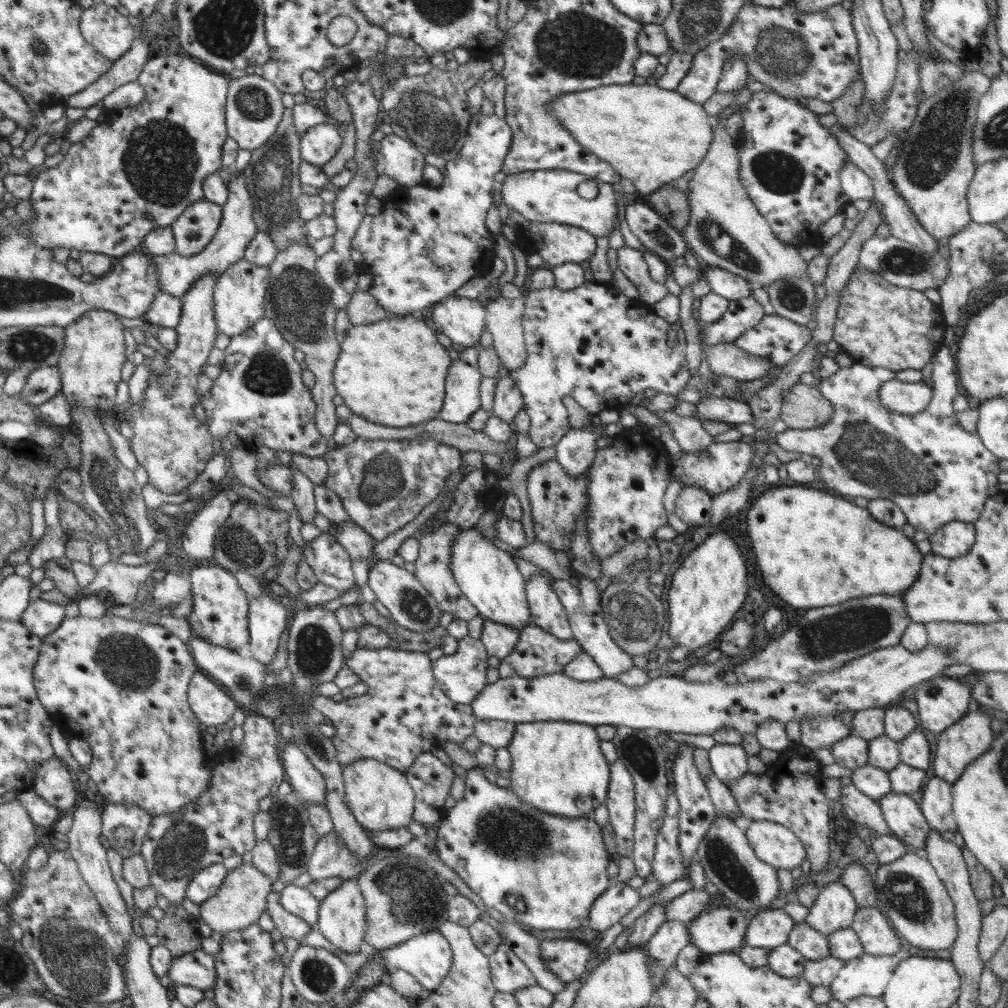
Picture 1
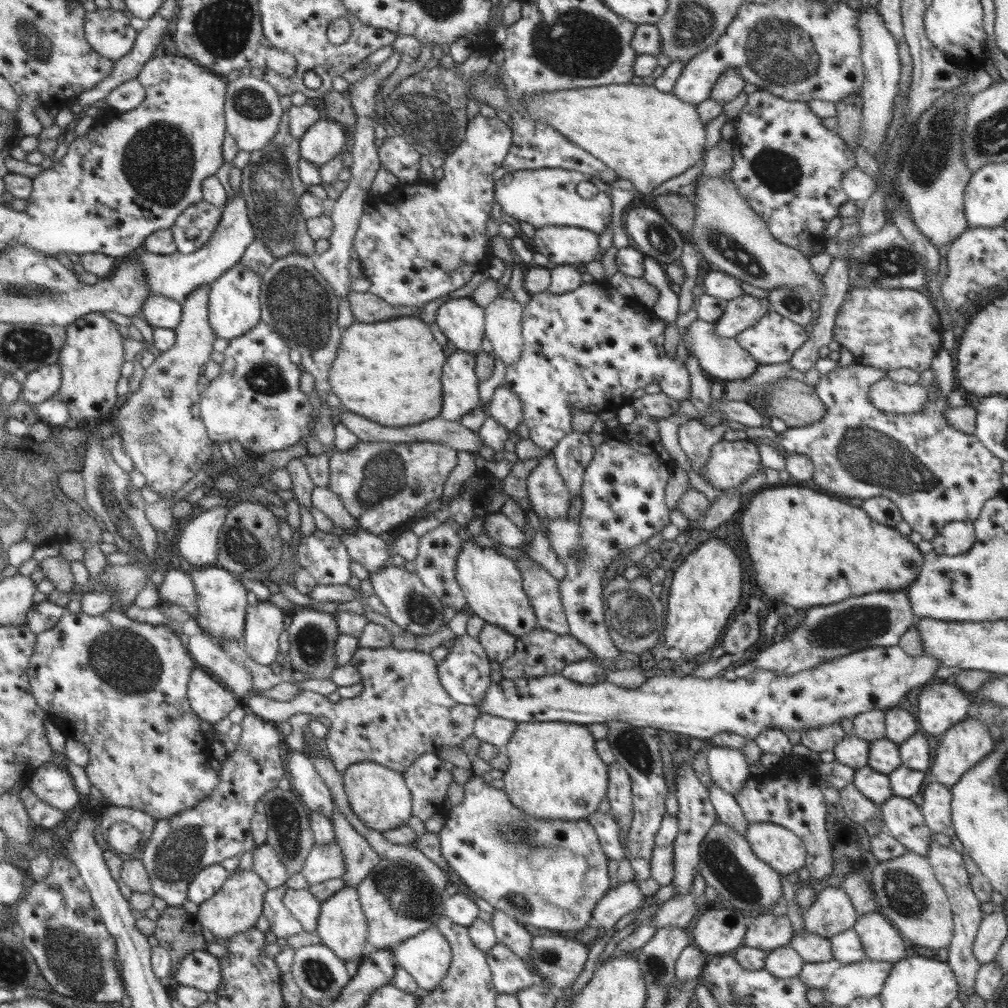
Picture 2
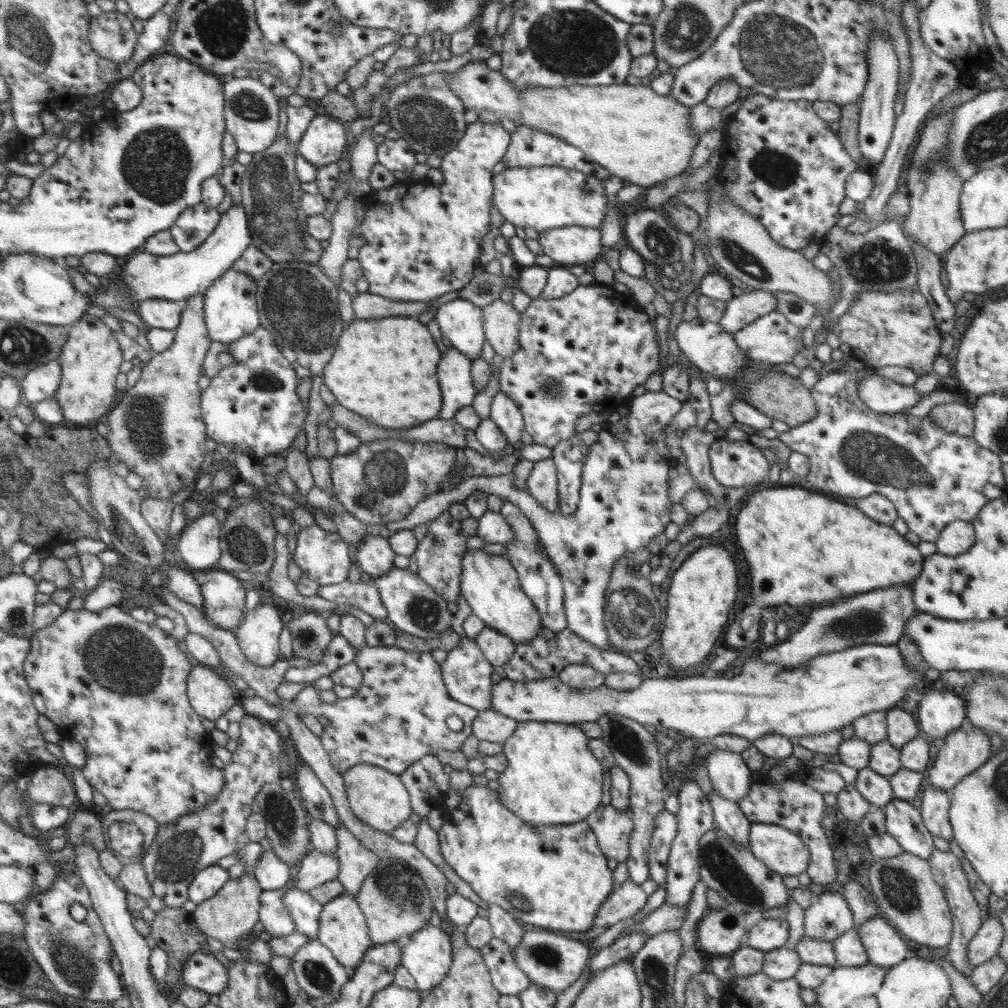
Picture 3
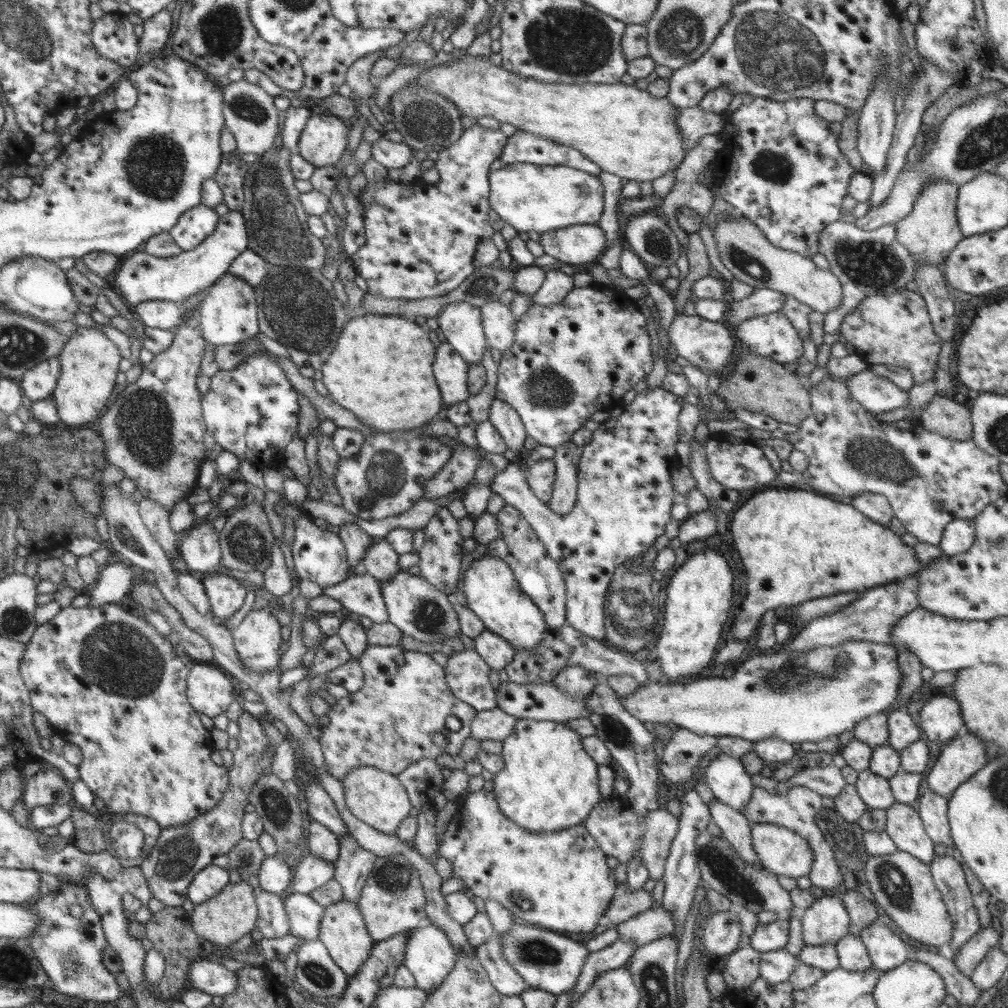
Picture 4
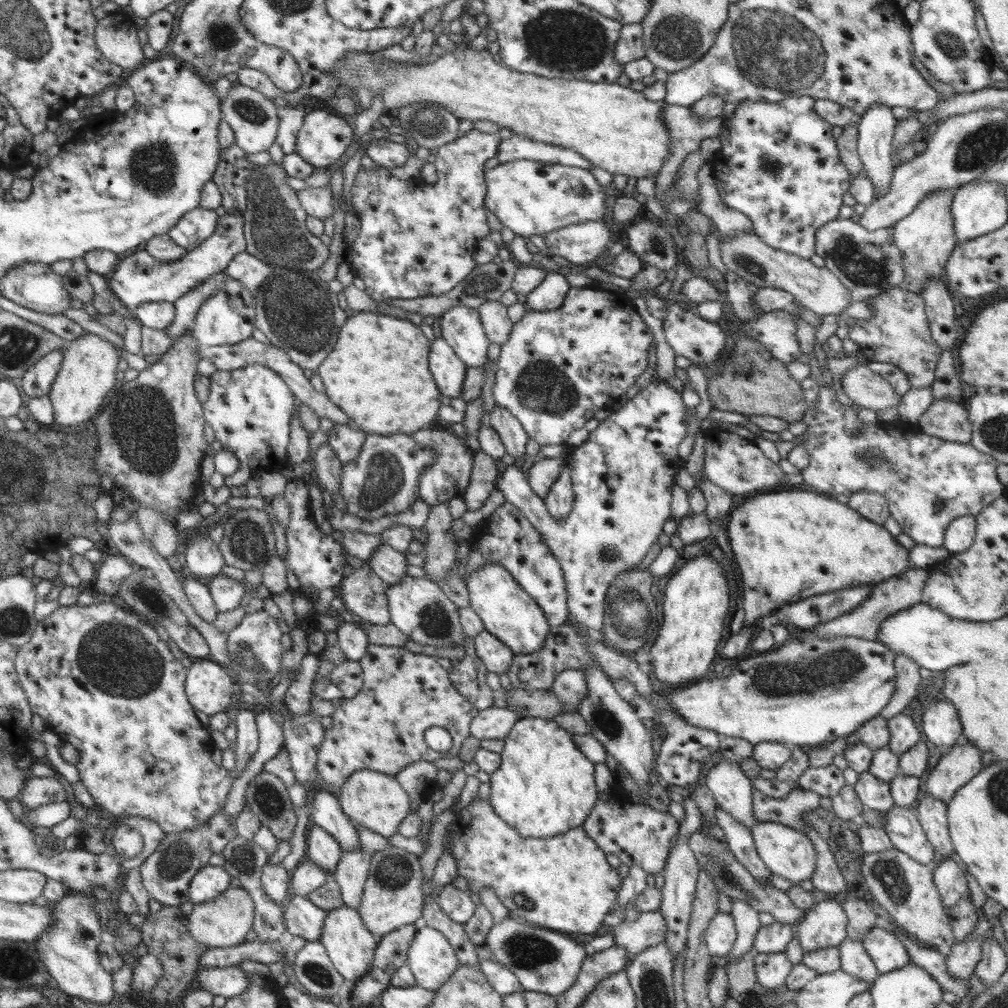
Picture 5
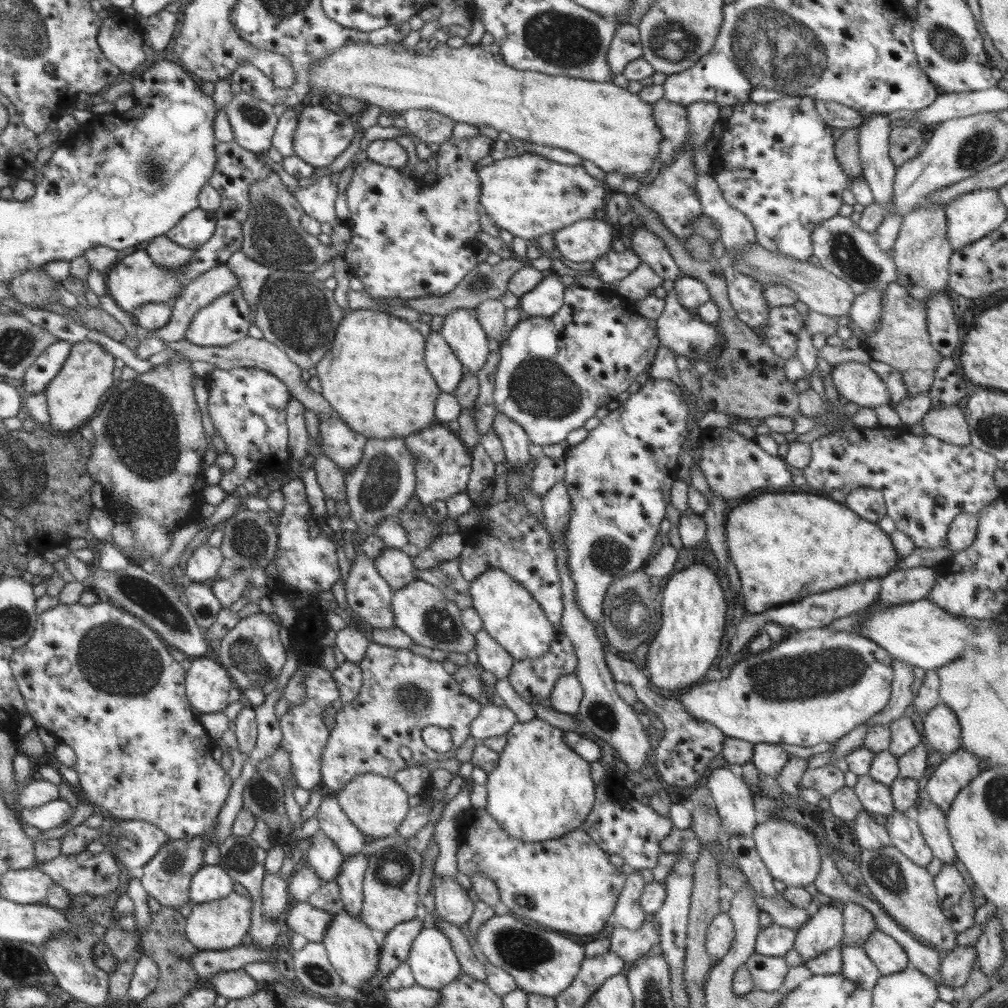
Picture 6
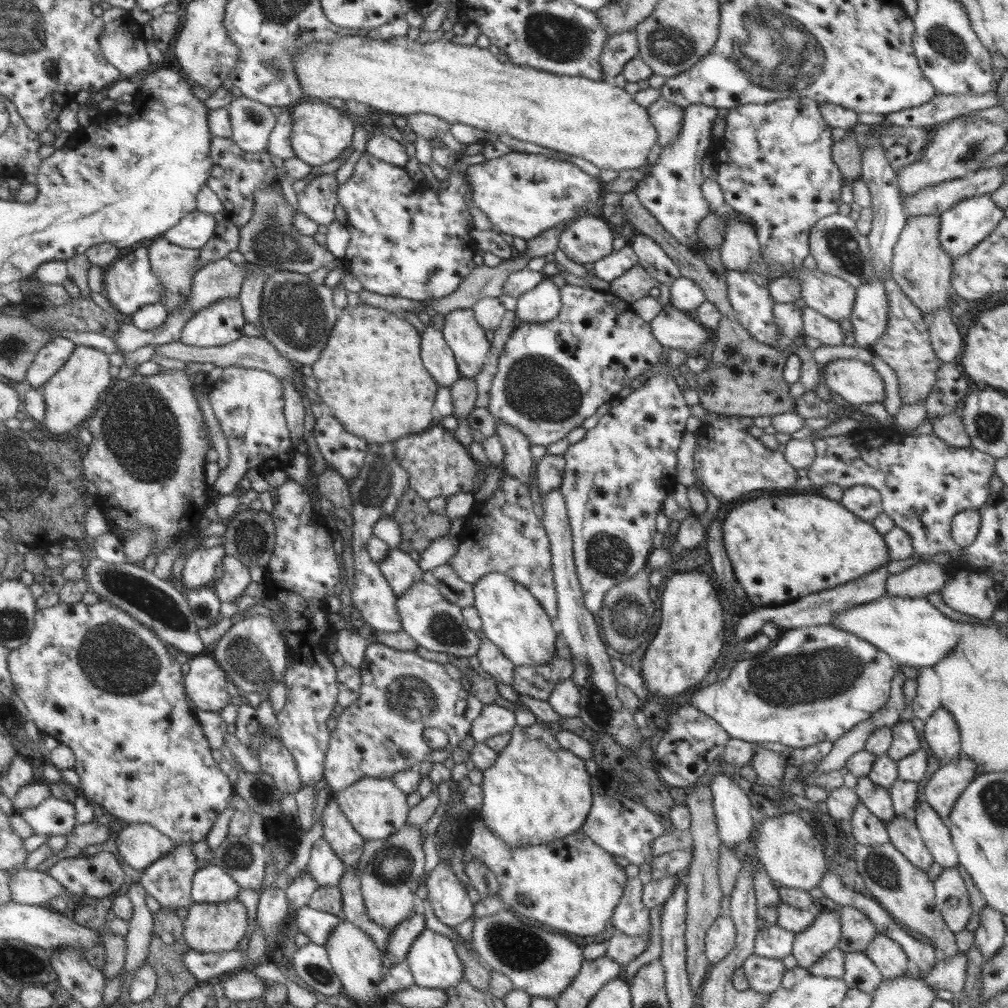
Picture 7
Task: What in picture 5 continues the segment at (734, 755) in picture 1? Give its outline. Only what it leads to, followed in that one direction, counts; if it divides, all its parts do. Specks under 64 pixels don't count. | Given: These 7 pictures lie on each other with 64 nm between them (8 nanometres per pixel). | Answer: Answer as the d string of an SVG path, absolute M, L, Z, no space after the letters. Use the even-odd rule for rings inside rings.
M723 758L706 776L706 785L715 803L750 831L757 823L753 815L754 788L739 763Z

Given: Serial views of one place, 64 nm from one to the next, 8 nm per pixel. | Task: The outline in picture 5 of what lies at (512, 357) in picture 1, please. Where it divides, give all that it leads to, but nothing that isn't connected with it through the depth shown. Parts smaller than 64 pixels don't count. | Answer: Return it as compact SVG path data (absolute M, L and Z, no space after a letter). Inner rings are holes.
M486 301L477 311L489 342L501 346L512 332L513 322L508 318L507 307L500 301Z

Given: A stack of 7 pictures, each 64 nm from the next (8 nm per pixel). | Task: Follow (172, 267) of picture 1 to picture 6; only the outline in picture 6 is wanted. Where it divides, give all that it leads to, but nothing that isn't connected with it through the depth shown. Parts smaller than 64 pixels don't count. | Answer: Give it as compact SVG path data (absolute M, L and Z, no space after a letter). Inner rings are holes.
M225 216L217 219L214 235L206 244L202 244L200 248L196 249L196 254L182 268L179 268L179 271L173 273L158 268L158 265L154 264L145 250L136 250L136 252L121 258L106 273L107 292L124 312L130 312L131 314L138 305L146 303L171 304L177 298L177 294L181 292L181 286L187 285L211 268L227 262L232 254L242 249L242 242L242 224L235 218Z

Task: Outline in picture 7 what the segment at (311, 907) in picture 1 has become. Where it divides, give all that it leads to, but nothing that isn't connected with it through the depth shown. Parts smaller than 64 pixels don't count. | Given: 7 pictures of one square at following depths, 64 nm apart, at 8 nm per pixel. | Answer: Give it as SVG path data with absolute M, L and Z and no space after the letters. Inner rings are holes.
M302 905L302 908L291 912L289 922L298 926L298 930L308 936L310 942L325 946L327 938L334 927L342 920L329 912L320 912L310 908L309 905Z

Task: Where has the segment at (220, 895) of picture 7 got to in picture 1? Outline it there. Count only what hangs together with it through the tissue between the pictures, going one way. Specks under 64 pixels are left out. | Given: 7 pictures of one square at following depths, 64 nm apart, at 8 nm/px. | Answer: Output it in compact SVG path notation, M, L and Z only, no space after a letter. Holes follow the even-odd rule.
M222 863L211 865L198 872L187 884L185 898L201 905L219 892L222 881L228 876L228 872Z

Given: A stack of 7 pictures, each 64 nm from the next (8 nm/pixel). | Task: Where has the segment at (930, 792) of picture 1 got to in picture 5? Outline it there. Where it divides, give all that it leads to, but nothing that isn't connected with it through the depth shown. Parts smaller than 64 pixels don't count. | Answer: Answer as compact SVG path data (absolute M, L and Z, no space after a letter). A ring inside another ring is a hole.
M926 789L922 792L920 804L918 804L918 816L926 838L930 841L934 850L950 858L954 853L954 847L949 835L947 823L947 804L934 798Z

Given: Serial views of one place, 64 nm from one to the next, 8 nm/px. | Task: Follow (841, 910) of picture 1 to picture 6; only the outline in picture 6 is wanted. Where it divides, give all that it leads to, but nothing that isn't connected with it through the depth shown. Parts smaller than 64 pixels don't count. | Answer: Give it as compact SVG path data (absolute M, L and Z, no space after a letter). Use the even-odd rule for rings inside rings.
M817 905L810 918L801 924L793 948L802 957L803 964L826 950L841 947L844 936L844 917L835 905Z

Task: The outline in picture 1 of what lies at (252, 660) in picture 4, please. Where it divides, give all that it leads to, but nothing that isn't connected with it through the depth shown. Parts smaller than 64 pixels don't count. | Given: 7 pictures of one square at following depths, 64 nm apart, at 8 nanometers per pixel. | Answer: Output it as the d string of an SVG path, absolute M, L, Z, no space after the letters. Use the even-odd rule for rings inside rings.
M260 596L249 602L248 644L252 658L266 666L274 658L280 634L287 628L286 608L274 597Z

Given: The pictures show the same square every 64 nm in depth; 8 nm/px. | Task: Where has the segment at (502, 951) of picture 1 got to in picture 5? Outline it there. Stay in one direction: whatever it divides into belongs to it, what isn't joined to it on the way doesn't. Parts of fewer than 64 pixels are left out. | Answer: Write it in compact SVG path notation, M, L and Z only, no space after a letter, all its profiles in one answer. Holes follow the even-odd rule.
M484 943L478 947L479 950L476 951L476 954L479 960L479 969L500 996L516 991L521 992L524 989L514 972L501 965L491 955L492 951Z

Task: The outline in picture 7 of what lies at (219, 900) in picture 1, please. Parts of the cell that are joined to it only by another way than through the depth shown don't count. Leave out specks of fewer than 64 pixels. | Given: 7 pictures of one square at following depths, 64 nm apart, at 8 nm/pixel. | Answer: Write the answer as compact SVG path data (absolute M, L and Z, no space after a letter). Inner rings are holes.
M237 898L219 903L192 902L188 915L183 919L183 937L188 946L201 953L221 953L234 950L246 934L248 912L246 906Z

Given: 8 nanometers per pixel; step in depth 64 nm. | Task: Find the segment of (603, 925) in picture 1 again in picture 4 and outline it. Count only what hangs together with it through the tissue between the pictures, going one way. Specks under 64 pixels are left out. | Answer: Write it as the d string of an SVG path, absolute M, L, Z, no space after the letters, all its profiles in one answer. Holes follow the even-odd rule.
M621 887L615 894L612 902L606 907L605 916L616 925L622 921L630 920L639 912L652 909L652 895L650 891L624 891Z

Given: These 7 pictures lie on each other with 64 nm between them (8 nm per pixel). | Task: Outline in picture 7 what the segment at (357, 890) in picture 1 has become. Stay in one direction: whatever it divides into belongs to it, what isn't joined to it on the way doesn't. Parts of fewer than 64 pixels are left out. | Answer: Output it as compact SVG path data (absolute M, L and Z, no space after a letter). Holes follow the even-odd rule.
M344 918L330 933L325 947L334 974L340 979L348 996L362 1006L371 1006L378 992L378 984L382 982L387 969L384 965L385 957L375 942L361 928Z

